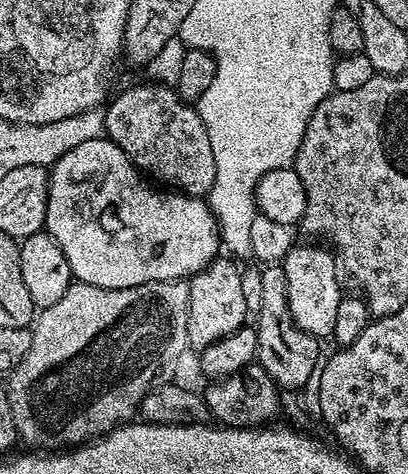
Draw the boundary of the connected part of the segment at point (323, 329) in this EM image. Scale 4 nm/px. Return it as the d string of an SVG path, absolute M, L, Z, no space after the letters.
M292 246L291 252L283 258L281 266L287 275L287 304L295 324L309 335L331 337L334 336L337 325L341 271L337 266L336 256L326 246L323 247Z

